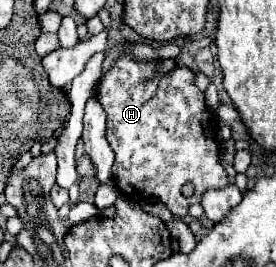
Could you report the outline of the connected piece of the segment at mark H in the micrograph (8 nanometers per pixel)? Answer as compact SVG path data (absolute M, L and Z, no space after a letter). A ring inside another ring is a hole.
M123 53L101 77L97 89L97 99L107 111L106 139L115 154L112 172L119 191L135 203L157 199L179 219L187 215L191 205L191 199L181 195L183 183L195 185L195 203L201 201L205 189L229 185L219 161L215 117L193 79L195 75L187 67L175 67L167 75L159 75L157 61L139 61ZM145 89L153 89L155 95L145 97Z

